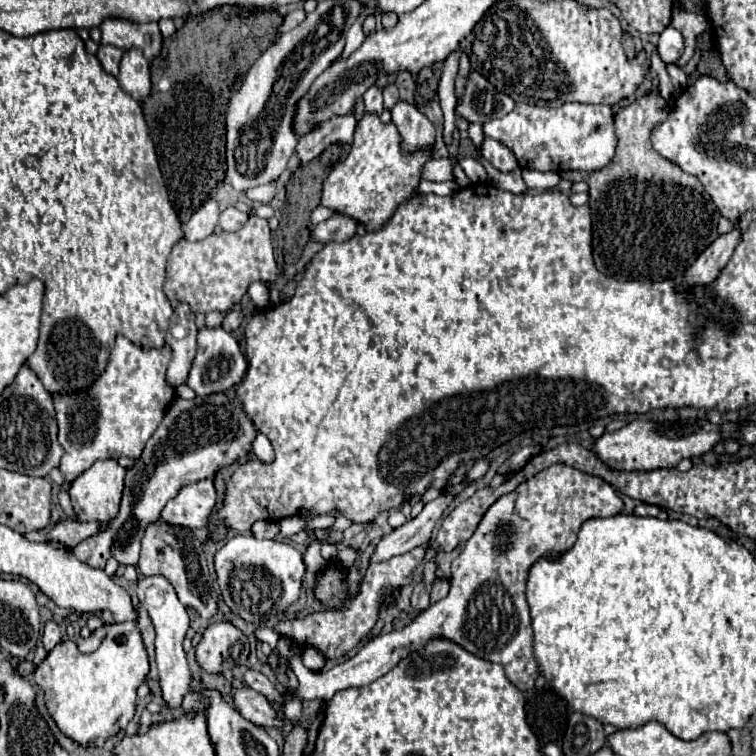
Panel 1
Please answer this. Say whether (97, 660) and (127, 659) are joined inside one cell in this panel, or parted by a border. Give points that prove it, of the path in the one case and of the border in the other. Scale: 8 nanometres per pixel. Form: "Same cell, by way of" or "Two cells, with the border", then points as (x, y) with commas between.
Same cell, by way of (112, 663)

